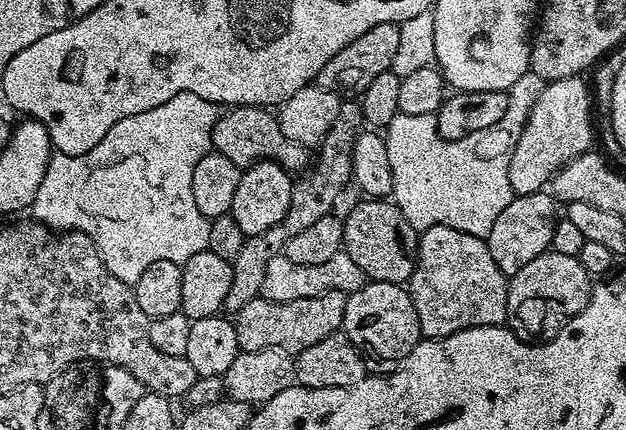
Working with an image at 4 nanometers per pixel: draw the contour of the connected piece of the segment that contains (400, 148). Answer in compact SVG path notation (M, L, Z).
M528 70L513 82L507 92L509 110L505 110L505 118L497 122L489 130L477 130L477 134L469 134L460 140L447 140L439 132L439 121L429 114L405 114L400 112L393 122L385 125L385 139L389 150L389 166L393 170L395 187L393 202L409 218L409 222L417 230L433 226L453 226L453 230L461 230L465 234L488 237L493 230L497 216L509 206L513 193L509 186L509 158L513 158L513 150L517 146L517 138L521 138L521 130L533 110L533 102L541 98L544 81L536 72Z

